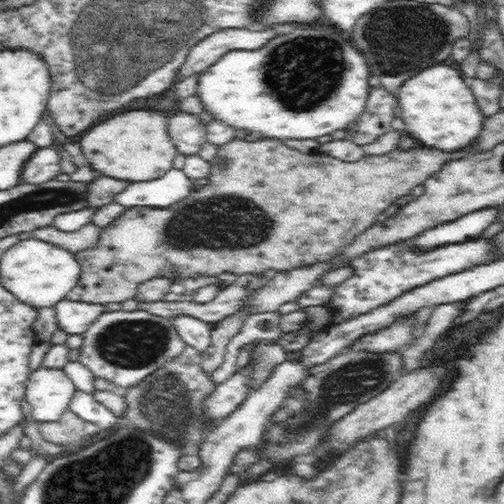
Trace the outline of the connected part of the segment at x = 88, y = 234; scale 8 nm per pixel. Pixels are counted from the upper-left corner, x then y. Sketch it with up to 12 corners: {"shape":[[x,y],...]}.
{"shape":[[92,223],[76,232],[54,225],[33,230],[32,239],[77,253],[97,245],[102,227]]}

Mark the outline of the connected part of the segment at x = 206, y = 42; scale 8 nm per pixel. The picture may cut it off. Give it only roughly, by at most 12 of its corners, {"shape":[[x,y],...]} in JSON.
{"shape":[[274,27],[226,28],[192,48],[178,80],[207,71],[232,50],[262,48]]}

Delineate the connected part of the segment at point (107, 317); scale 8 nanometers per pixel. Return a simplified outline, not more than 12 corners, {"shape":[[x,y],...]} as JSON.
{"shape":[[102,313],[78,360],[119,392],[186,345],[169,319]]}

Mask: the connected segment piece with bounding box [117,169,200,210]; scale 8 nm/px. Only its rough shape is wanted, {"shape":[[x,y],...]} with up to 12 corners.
{"shape":[[183,169],[135,182],[117,198],[127,209],[163,209],[188,199]]}

